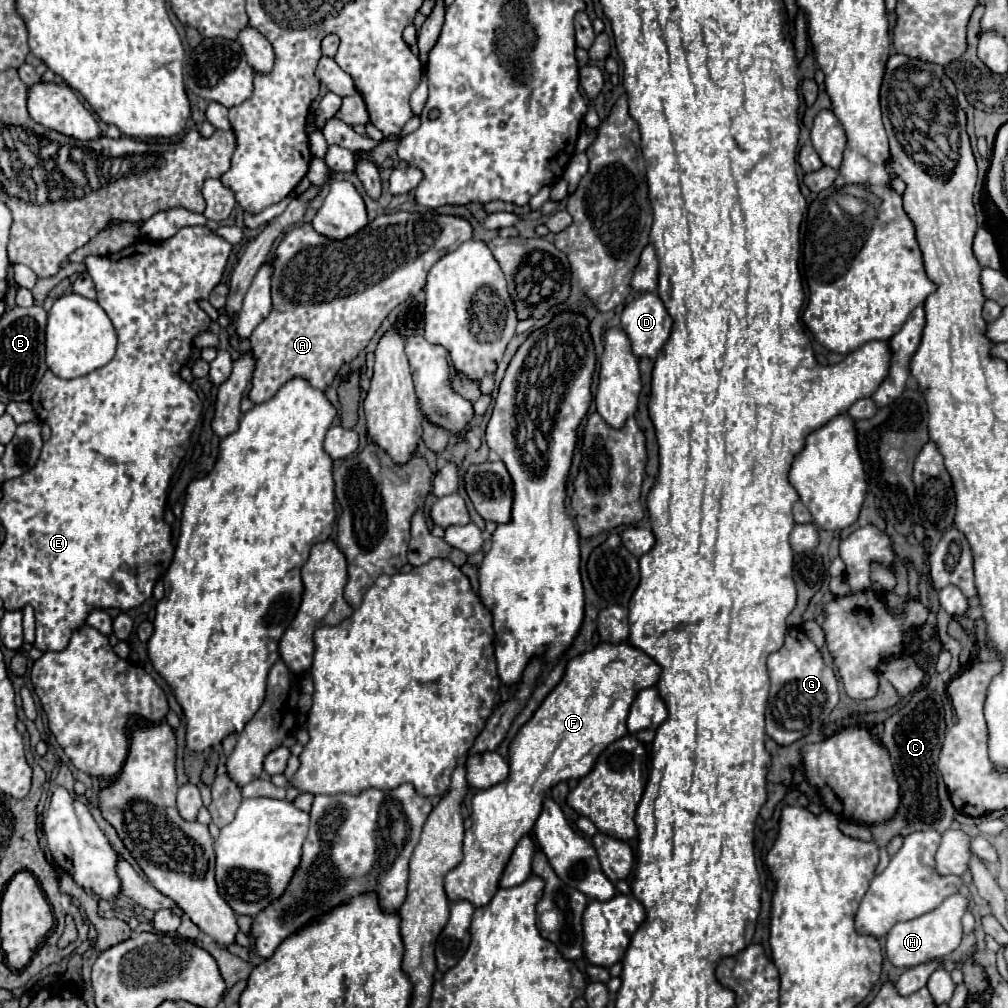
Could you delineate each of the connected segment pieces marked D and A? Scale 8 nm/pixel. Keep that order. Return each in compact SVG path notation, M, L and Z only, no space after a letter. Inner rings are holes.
M646 292L626 304L622 312L622 330L630 336L636 356L654 360L670 336L672 318L658 294Z
M394 212L368 222L360 232L344 240L330 240L318 234L312 224L294 226L278 244L270 258L272 272L272 312L258 324L250 336L254 372L250 400L262 404L270 400L278 386L294 376L306 378L314 388L326 390L342 362L354 360L370 342L382 320L392 308L416 296L424 284L426 274L442 254L456 250L462 242L472 238L472 226L464 218L442 216L434 212Z

